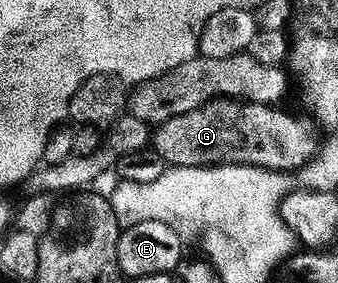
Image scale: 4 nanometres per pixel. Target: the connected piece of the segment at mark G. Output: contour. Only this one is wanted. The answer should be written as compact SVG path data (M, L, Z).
M212 98L210 102L203 103L199 108L195 108L194 110L182 109L180 114L171 116L166 122L160 123L160 125L152 131L151 150L154 150L154 152L165 161L165 164L168 164L169 166L219 166L222 164L232 164L235 166L262 166L266 170L280 170L282 172L297 172L300 171L301 167L313 161L319 153L317 134L312 130L314 127L312 125L309 126L300 125L295 119L287 114L281 115L280 112L277 111L277 108L266 109L266 107L258 106L256 104L248 106L246 103L236 98Z

